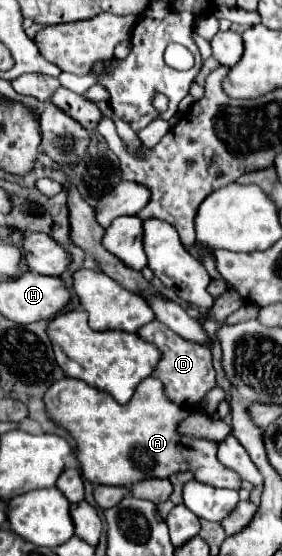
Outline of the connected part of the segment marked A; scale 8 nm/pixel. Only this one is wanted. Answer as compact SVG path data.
M68 376L48 388L44 402L50 418L74 436L82 474L92 484L130 486L146 478L170 478L172 474L190 470L198 482L240 490L242 478L234 470L222 466L216 458L218 442L206 438L184 438L178 434L178 424L190 414L190 410L170 402L162 382L154 376L140 382L136 394L124 406L108 392L96 390L84 380L72 380Z

